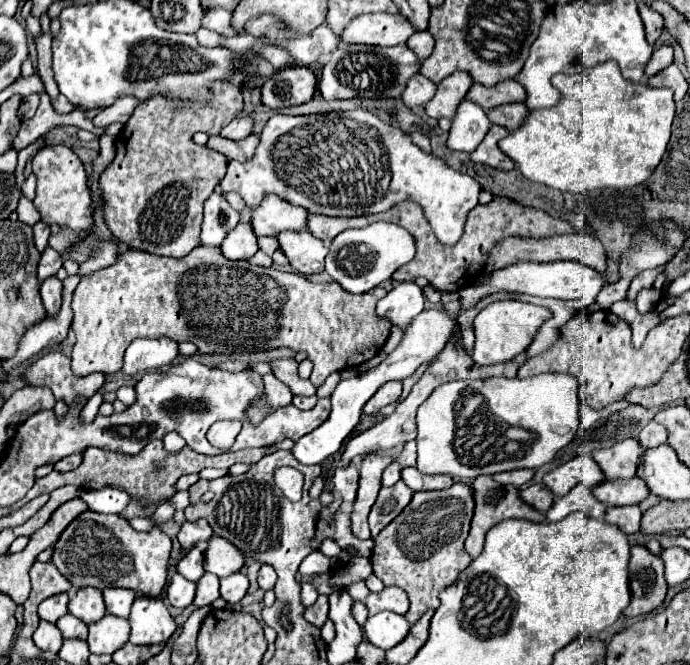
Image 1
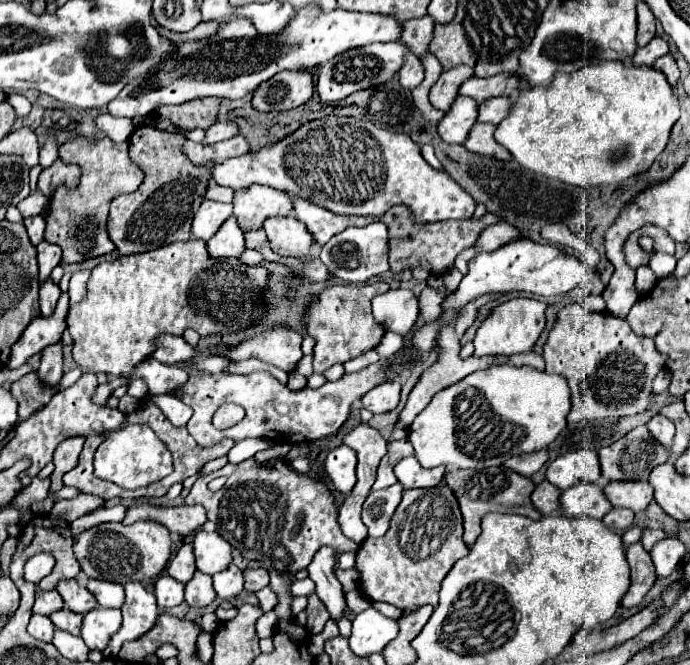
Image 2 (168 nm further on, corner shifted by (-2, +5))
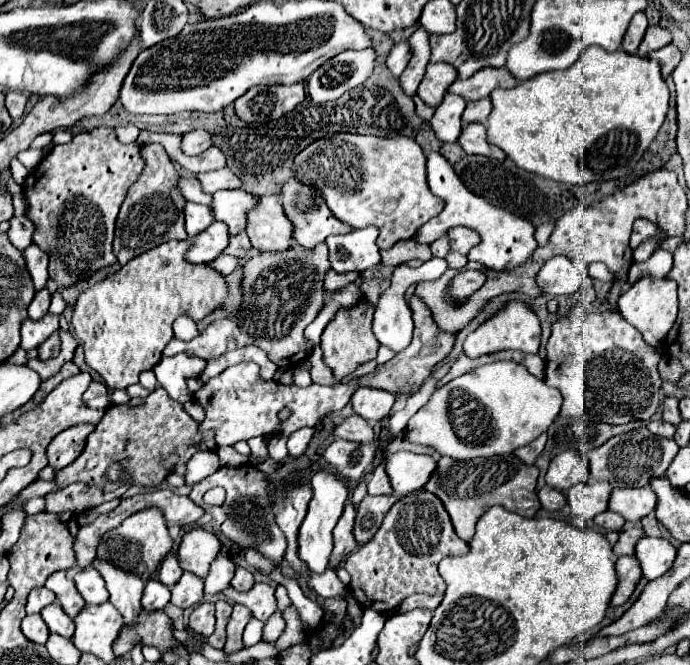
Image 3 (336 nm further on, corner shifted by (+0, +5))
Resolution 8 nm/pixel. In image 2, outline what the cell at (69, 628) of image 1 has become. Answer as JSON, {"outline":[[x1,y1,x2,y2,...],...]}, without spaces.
{"outline":[[60,609,56,613,52,613,52,623,56,625,56,629,64,629,72,635,80,635,80,627,82,627,82,615,74,613,70,609]]}

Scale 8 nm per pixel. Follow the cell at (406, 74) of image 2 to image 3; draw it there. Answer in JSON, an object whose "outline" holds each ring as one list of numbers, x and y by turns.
{"outline":[[400,41,400,43,396,43,396,45,392,47,388,59,386,59,386,65,388,65,390,73,392,73,394,77,402,75,402,71,406,69,410,57,412,57,412,49,410,49,408,41]]}

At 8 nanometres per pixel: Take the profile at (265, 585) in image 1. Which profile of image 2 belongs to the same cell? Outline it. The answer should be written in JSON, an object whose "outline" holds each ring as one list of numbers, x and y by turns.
{"outline":[[264,567,260,569,244,569,244,587,248,591,260,591,268,585,268,571]]}

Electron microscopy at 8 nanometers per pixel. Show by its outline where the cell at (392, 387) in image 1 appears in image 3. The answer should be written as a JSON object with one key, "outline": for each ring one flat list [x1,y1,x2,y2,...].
{"outline":[[360,387,350,399,354,413,358,413,362,419,374,421,374,423,378,423,380,419,384,419,390,413,394,401,396,401,396,397,390,395,388,391,374,391,368,387]]}

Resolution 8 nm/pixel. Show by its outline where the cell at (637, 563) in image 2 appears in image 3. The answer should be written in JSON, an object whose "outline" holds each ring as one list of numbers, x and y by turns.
{"outline":[[634,555,630,557,618,557,616,559,616,565,614,565,616,573,618,573,618,587,610,599,610,605,624,605,628,601,628,597,632,595,632,591,636,589,640,577,642,577,642,571,638,567,638,561,634,559]]}

